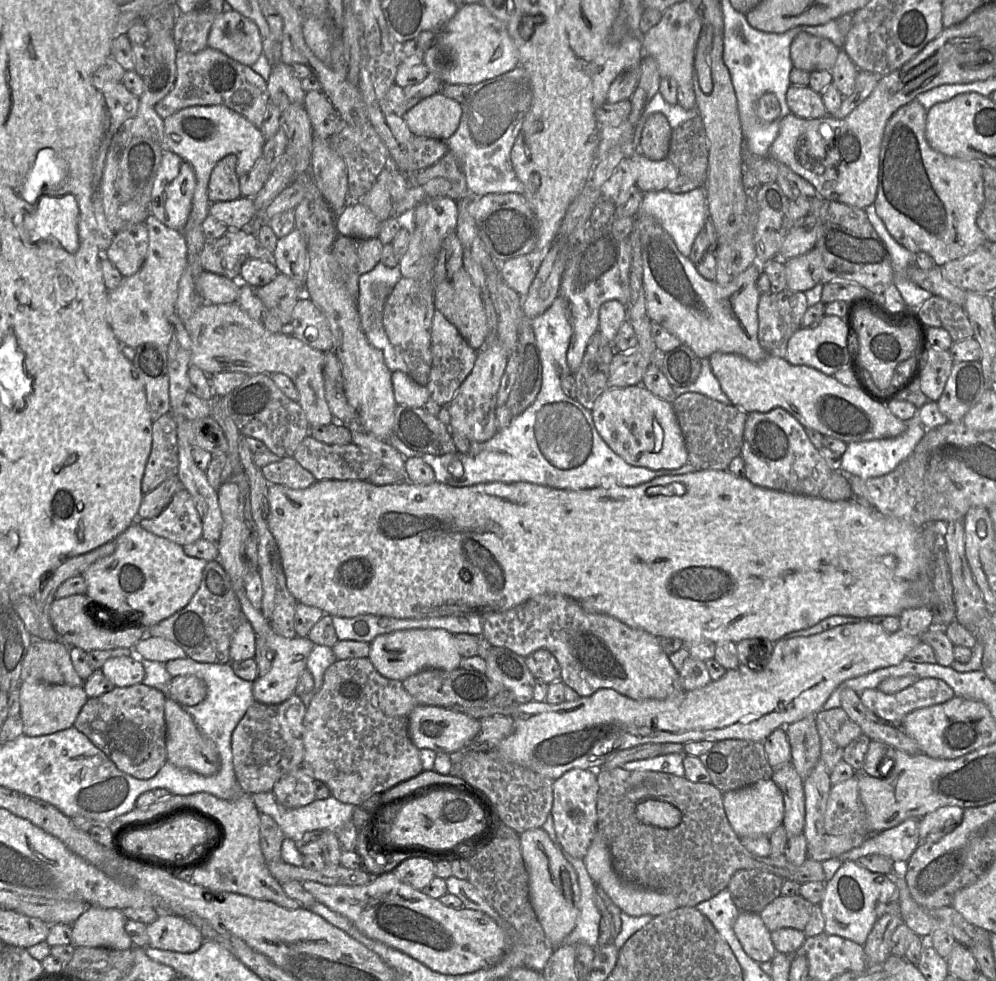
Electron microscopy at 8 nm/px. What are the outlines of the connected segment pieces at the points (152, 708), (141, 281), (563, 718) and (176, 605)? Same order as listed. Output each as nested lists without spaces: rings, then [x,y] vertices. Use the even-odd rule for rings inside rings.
[[[143,684],[115,687],[101,696],[88,698],[73,727],[83,733],[122,772],[147,780],[167,762],[165,703],[167,696]]]
[[[153,215],[147,216],[145,225],[148,230],[148,249],[143,266],[134,275],[124,278],[115,290],[107,290],[108,321],[110,327],[121,344],[133,349],[145,343],[168,347],[173,337],[170,317],[176,313],[179,282],[183,272],[188,266],[187,242],[182,231],[166,226]]]
[[[868,620],[842,624],[811,636],[781,638],[773,643],[772,654],[765,666],[752,670],[739,664],[718,680],[703,687],[662,699],[634,700],[614,689],[602,688],[590,696],[559,704],[530,701],[516,704],[512,717],[513,731],[496,747],[496,753],[508,762],[528,768],[546,778],[556,780],[572,769],[596,771],[615,753],[646,743],[681,743],[736,738],[763,741],[773,730],[785,728],[809,715],[815,715],[833,691],[844,681],[879,668],[896,665],[906,658],[920,636],[900,629],[887,633],[880,624]]]
[[[138,522],[132,523],[118,535],[115,542],[116,548],[111,555],[94,562],[81,575],[87,584],[86,595],[89,599],[110,610],[99,611],[101,615],[121,623],[130,621],[132,618],[139,621],[137,623],[140,623],[140,626],[149,628],[169,618],[189,603],[199,588],[207,561],[187,556],[183,546],[144,530]]]

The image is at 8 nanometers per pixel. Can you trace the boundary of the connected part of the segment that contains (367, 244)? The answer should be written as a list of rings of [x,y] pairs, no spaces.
[[[338,235],[332,246],[337,268],[337,279],[356,300],[359,278],[381,260],[383,244],[378,237],[357,239]]]

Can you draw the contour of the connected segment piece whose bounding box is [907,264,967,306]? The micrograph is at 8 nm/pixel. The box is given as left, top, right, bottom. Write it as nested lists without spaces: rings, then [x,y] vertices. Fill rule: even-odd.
[[[912,264],[907,270],[907,277],[932,295],[940,296],[960,306],[964,305],[967,291],[946,280],[940,267],[923,270]]]

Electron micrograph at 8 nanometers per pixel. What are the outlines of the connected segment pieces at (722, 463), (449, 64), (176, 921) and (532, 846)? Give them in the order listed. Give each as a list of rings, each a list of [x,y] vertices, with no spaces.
[[[697,392],[678,395],[672,406],[685,440],[688,463],[697,470],[727,470],[731,460],[741,454],[748,413]]]
[[[480,3],[463,4],[445,24],[416,38],[424,51],[423,63],[443,83],[473,86],[519,65],[518,51],[504,23]]]
[[[160,912],[159,917],[147,925],[149,947],[179,953],[193,953],[205,941],[201,931],[186,917]]]
[[[534,828],[518,835],[521,854],[528,874],[528,893],[533,910],[545,936],[556,948],[574,929],[579,915],[580,887],[578,876],[565,859],[561,849],[542,828]]]

